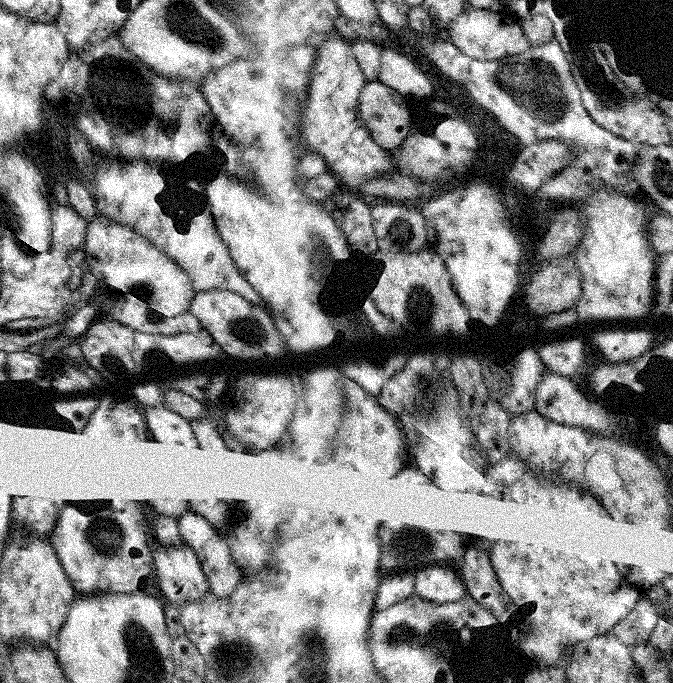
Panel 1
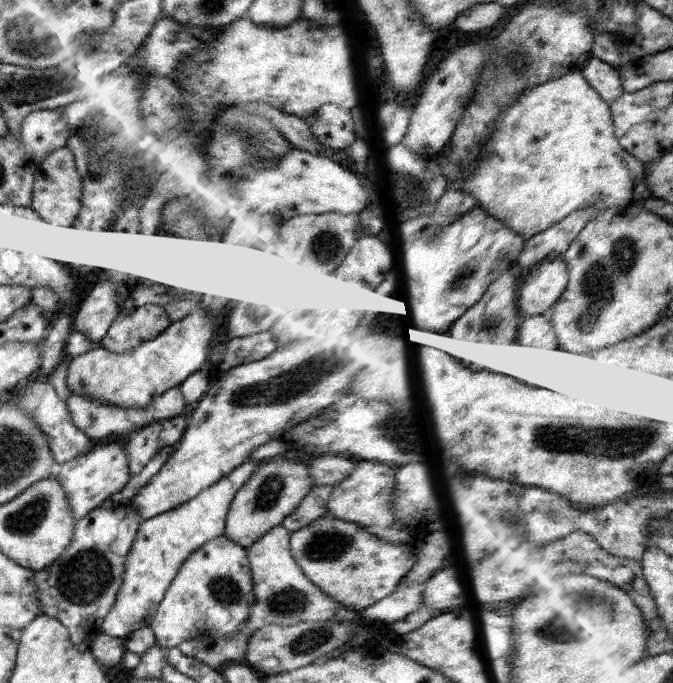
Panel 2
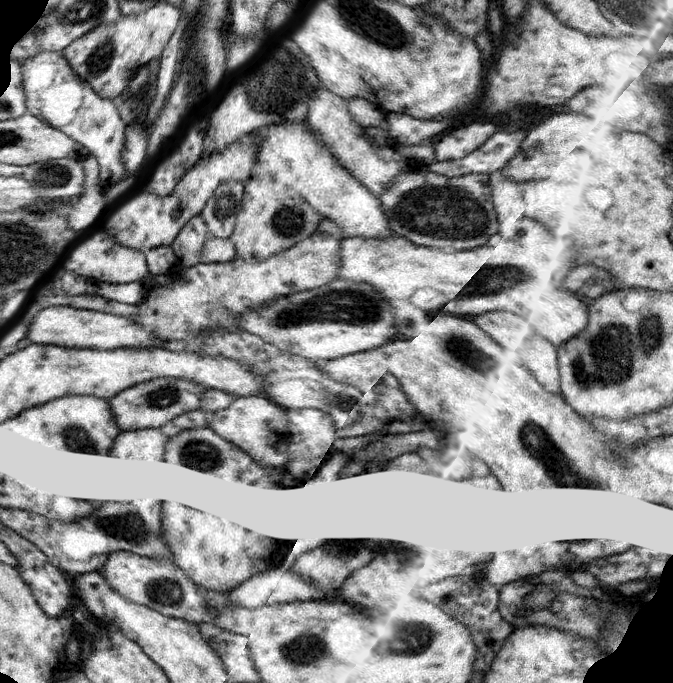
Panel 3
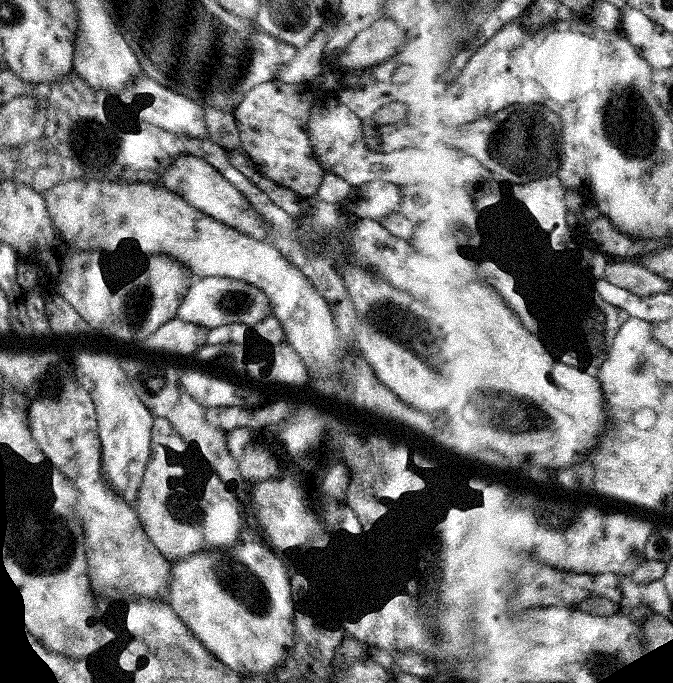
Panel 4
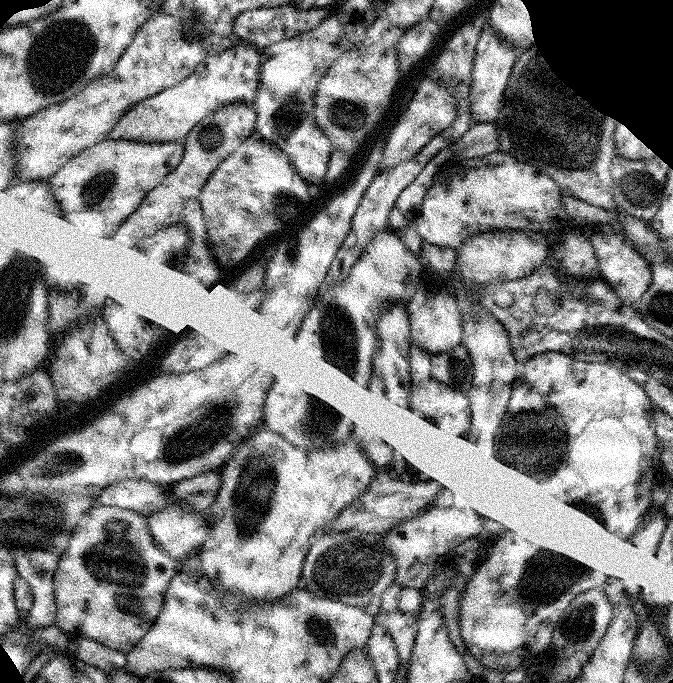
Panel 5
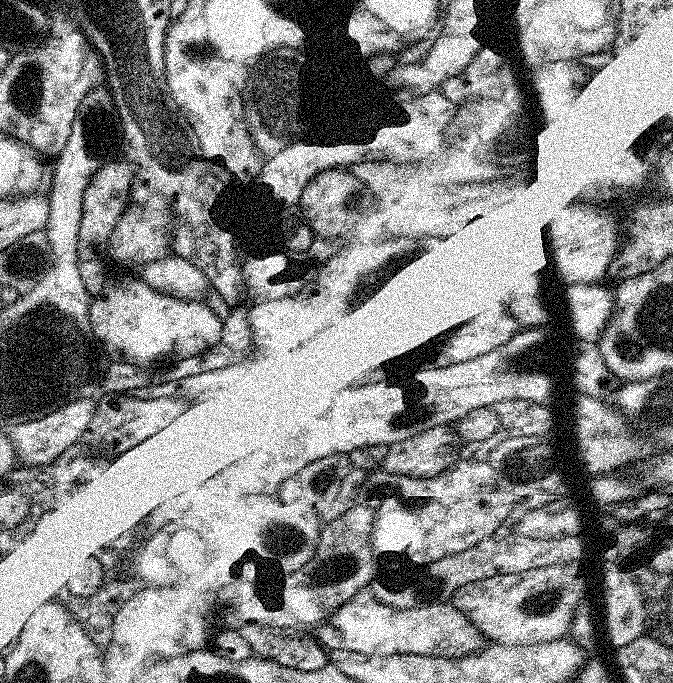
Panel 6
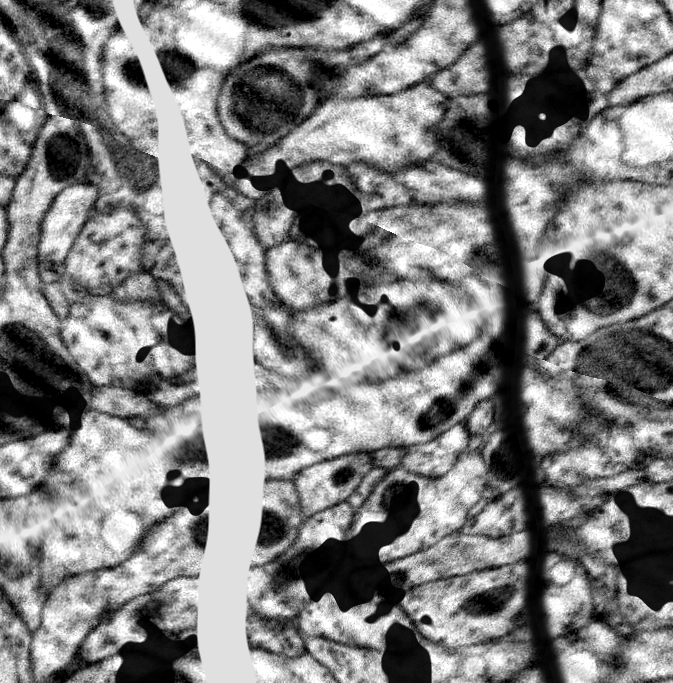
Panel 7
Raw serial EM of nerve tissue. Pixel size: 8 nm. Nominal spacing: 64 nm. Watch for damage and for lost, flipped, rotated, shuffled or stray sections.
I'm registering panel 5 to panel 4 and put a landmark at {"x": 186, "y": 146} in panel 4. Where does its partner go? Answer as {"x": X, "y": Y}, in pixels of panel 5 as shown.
{"x": 456, "y": 107}

